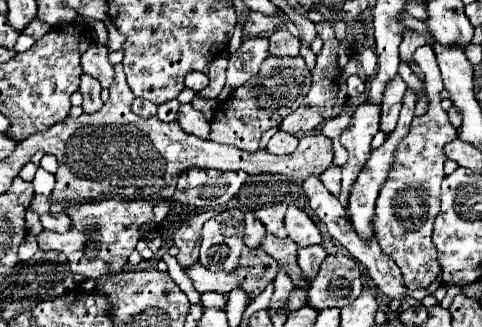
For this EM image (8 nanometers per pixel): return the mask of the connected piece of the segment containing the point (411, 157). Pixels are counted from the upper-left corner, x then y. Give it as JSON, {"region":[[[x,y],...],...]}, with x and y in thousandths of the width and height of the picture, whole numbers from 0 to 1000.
{"region":[[[894,138],[869,144],[857,180],[882,217],[882,254],[873,254],[869,235],[840,193],[828,199],[828,229],[836,235],[844,266],[865,272],[869,291],[886,284],[888,339],[871,358],[857,361],[849,407],[820,456],[820,492],[811,498],[811,523],[803,529],[803,547],[778,615],[774,688],[778,688],[778,731],[786,737],[790,761],[803,780],[811,780],[811,792],[832,823],[836,872],[853,884],[886,884],[911,847],[911,804],[902,749],[894,737],[894,713],[898,713],[898,676],[911,651],[915,554],[923,541],[919,498],[927,480],[919,468],[919,450],[940,425],[948,425],[948,394],[932,376],[927,343],[915,324],[919,254]]]}

